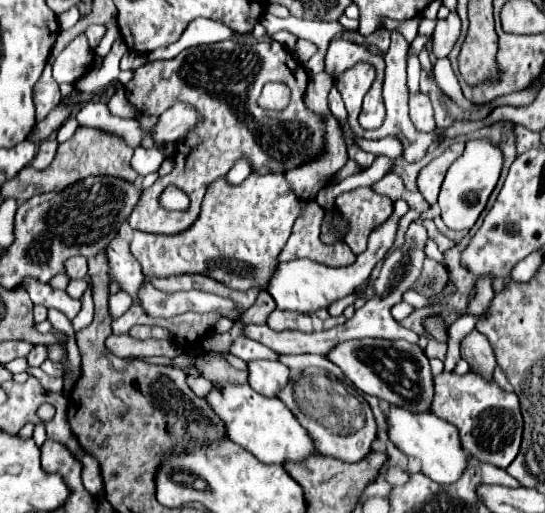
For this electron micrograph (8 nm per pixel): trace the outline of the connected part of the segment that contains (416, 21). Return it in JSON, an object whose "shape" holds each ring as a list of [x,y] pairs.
{"shape":[[[416,16],[413,19],[405,21],[395,21],[392,19],[383,19],[382,26],[389,31],[397,30],[410,44],[417,36],[417,30],[423,16]]]}

